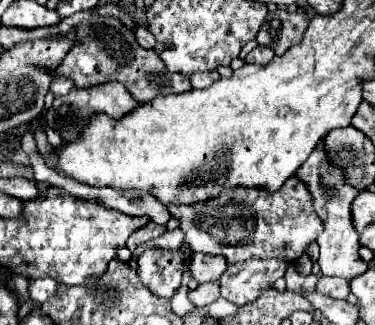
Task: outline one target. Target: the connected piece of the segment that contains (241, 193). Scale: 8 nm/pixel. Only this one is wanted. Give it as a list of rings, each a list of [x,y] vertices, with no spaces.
[[[296,176],[288,178],[278,192],[268,192],[264,188],[232,188],[228,192],[222,192],[214,200],[204,200],[188,206],[168,204],[166,208],[172,218],[180,220],[178,228],[184,232],[184,242],[192,252],[222,254],[228,260],[228,268],[220,278],[220,290],[222,298],[238,306],[254,302],[266,288],[272,288],[274,282],[284,276],[286,268],[296,262],[304,254],[308,244],[314,242],[316,236],[324,230],[320,216],[316,216],[312,208],[308,186],[304,186],[304,182]]]

